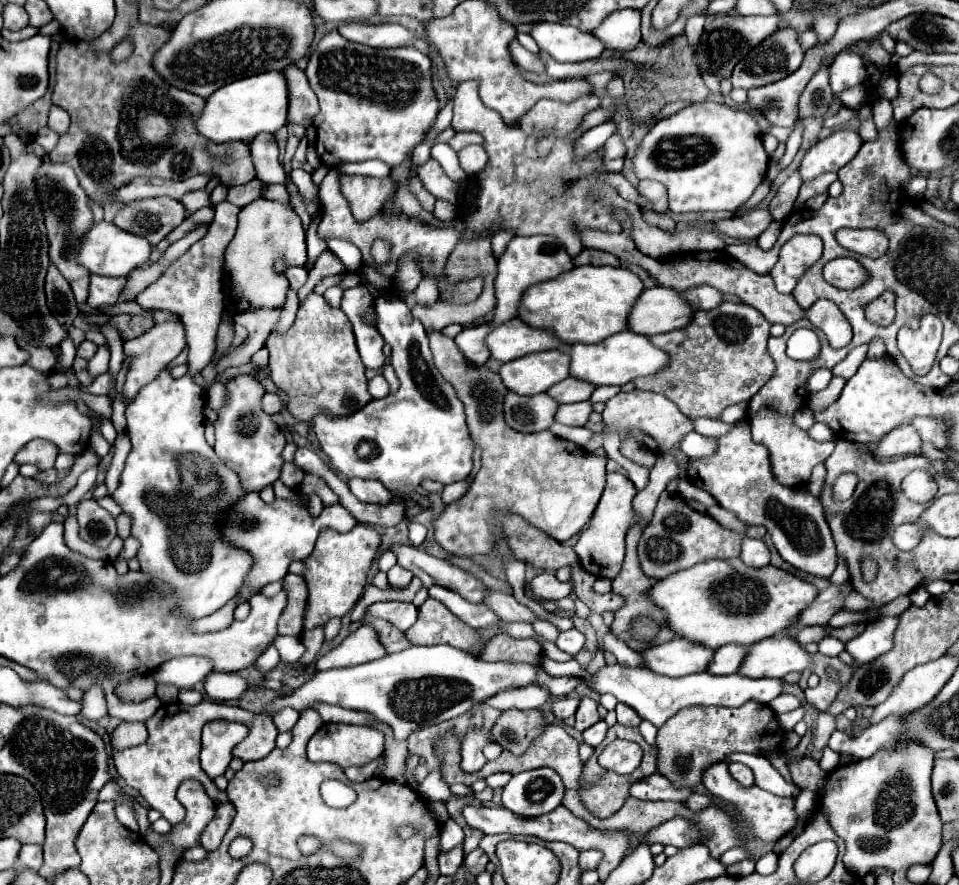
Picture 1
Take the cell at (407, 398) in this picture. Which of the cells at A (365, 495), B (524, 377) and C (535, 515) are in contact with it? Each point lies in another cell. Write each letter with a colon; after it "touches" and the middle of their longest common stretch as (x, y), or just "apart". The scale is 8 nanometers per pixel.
A: touches (375, 480)
B: apart
C: touches (451, 386)

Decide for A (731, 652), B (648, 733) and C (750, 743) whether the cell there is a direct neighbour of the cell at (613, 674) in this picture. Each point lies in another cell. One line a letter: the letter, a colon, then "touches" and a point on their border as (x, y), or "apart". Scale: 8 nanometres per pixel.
A: touches (721, 675)
B: touches (651, 722)
C: touches (713, 705)

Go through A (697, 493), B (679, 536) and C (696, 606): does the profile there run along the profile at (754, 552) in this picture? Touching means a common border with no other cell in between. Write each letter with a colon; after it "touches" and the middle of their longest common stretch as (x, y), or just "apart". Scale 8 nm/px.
A: apart
B: touches (740, 547)
C: touches (752, 566)

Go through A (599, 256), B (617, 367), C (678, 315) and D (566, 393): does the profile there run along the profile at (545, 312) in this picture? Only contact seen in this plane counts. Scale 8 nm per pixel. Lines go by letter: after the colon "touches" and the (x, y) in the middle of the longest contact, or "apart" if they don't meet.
A: touches (598, 265)
B: touches (597, 342)
C: touches (633, 307)
D: apart

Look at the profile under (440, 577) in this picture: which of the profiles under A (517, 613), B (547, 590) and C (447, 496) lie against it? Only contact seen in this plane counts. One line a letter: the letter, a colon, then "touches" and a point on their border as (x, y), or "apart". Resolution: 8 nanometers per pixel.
A: touches (485, 595)
B: apart
C: apart

